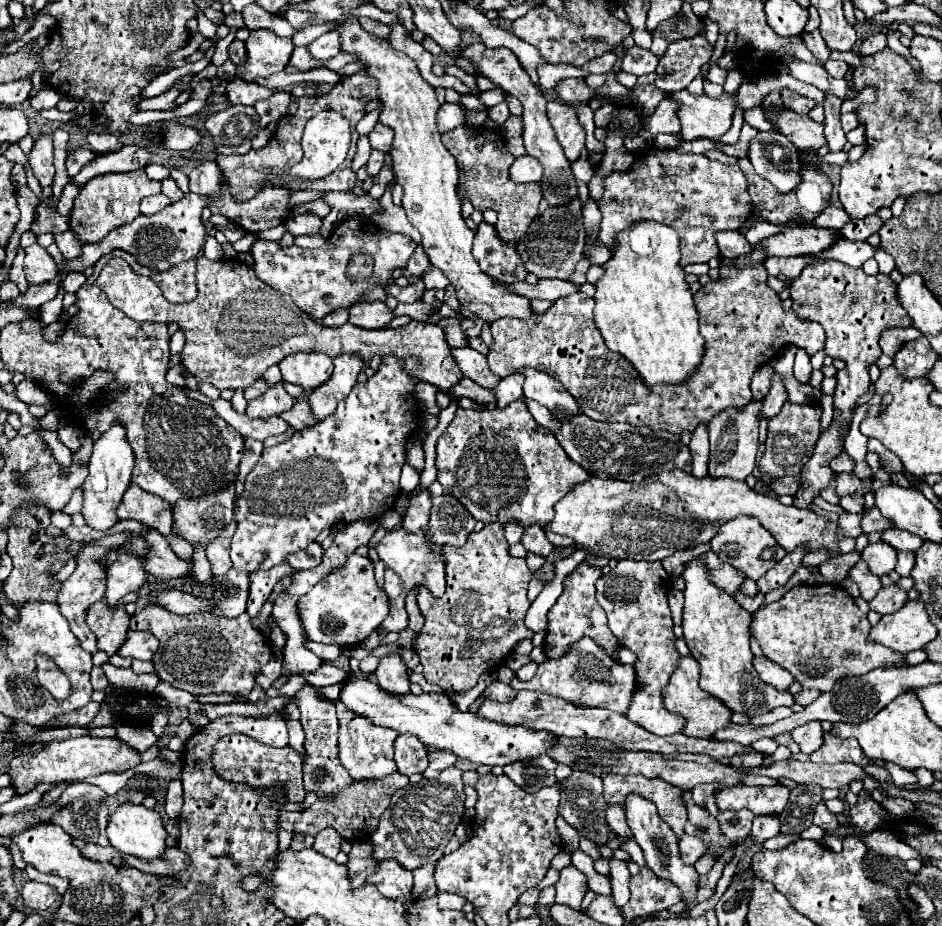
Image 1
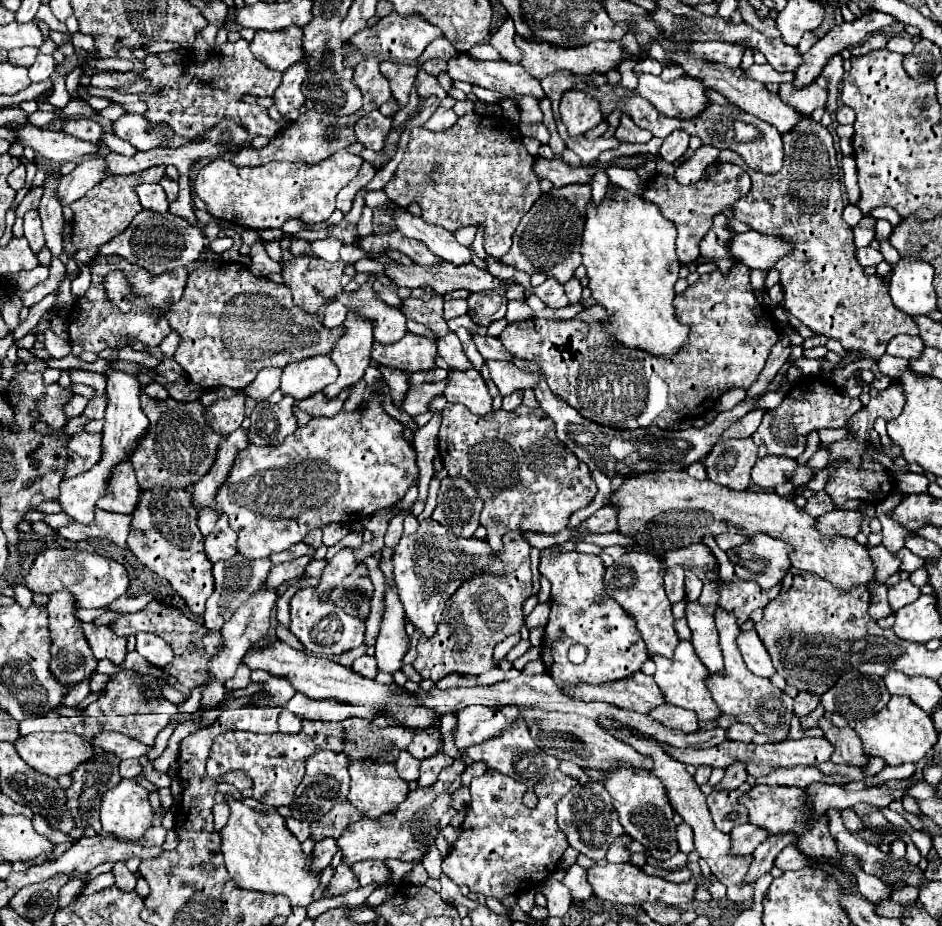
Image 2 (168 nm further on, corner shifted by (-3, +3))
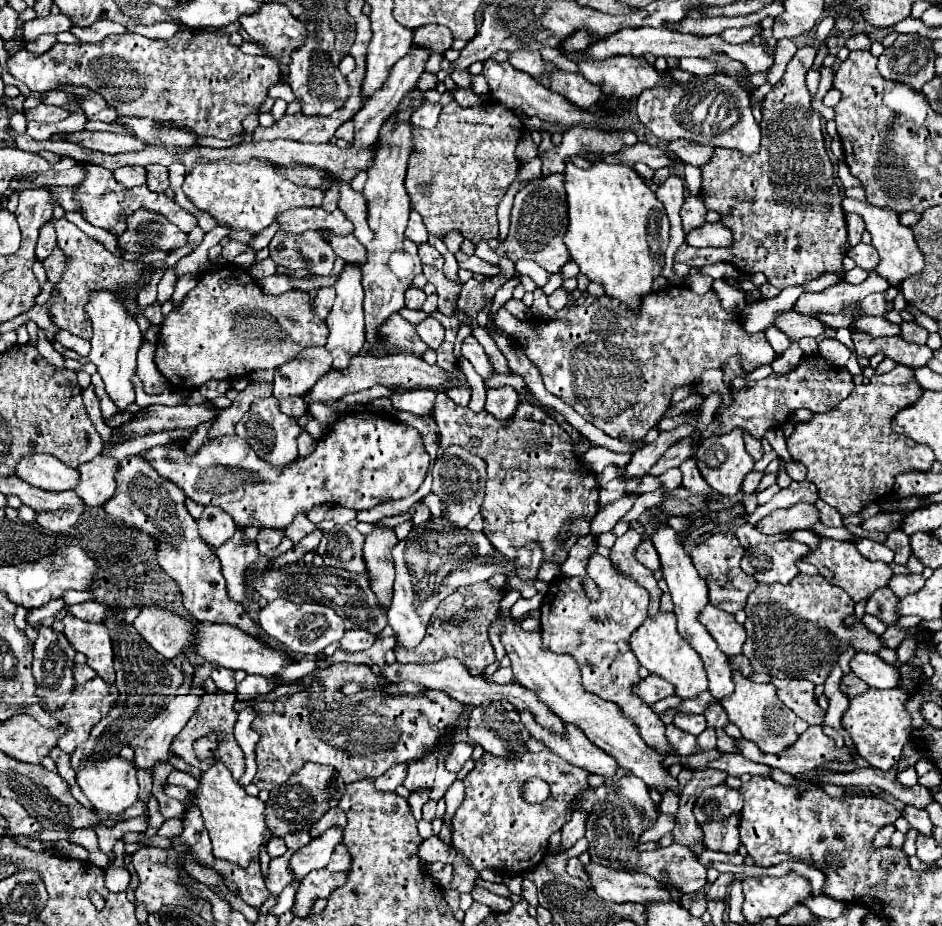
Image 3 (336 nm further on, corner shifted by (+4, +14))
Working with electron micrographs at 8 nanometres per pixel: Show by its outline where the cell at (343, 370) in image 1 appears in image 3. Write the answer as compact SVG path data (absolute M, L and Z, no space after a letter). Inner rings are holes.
M347 264L339 276L339 280L335 282L335 304L329 312L327 328L329 328L329 336L327 336L327 344L325 348L331 352L333 356L333 370L345 370L349 366L349 360L353 356L359 354L359 350L365 344L365 320L363 320L363 302L361 302L361 272L359 266Z

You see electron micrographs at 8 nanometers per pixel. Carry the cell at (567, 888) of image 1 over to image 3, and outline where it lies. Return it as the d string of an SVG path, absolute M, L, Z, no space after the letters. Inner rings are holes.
M671 844L655 852L641 852L637 872L661 884L673 884L681 894L697 892L707 884L707 868L703 868L697 856L681 844Z

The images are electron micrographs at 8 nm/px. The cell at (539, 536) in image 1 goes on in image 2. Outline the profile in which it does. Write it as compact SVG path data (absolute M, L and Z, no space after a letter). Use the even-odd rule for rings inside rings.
M544 549L540 555L540 573L552 583L550 619L544 629L540 651L550 677L566 685L580 681L600 685L638 673L648 659L648 649L636 629L636 619L628 617L604 591L604 565L600 557L576 551L556 553L554 549ZM574 643L582 643L588 649L588 657L582 665L574 665L566 657Z

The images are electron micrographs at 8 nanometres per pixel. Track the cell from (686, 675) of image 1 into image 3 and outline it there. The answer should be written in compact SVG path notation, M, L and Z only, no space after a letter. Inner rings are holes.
M657 614L657 618L647 618L633 632L633 638L629 644L641 666L645 666L651 674L657 674L667 682L671 682L677 690L677 696L687 700L705 692L709 686L709 680L699 654L679 636L675 622L677 622L675 614Z

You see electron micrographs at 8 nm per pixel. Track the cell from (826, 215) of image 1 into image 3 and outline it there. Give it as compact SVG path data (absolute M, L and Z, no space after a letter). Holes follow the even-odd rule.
M843 198L843 210L845 212L855 212L859 214L865 222L867 222L867 230L871 232L871 238L873 238L873 246L877 248L879 252L879 264L875 266L875 272L885 278L891 286L899 286L905 278L913 276L913 274L919 274L925 266L925 256L923 252L919 250L915 238L913 238L913 232L911 228L903 226L899 222L899 216L893 212L893 210L887 210L887 208L877 208L877 206L871 206L871 204L865 204L865 202L859 202L855 198Z

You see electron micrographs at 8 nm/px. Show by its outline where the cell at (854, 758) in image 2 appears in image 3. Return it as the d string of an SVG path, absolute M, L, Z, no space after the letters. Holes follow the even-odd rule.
M773 678L773 684L777 686L781 702L785 702L787 708L791 708L799 718L813 726L823 726L825 710L819 708L817 698L813 694L813 684L805 680L777 680Z

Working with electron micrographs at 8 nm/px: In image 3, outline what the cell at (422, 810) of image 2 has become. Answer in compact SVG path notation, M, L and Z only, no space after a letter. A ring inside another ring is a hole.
M331 826L321 836L313 838L307 846L297 850L291 858L293 880L305 878L311 870L325 868L333 856L335 846L341 842L343 842L343 830L339 826Z

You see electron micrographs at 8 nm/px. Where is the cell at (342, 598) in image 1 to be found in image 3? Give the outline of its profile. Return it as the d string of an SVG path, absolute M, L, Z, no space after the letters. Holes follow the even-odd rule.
M273 600L259 612L261 628L273 636L277 642L281 642L289 652L313 656L321 654L329 644L337 644L345 634L345 624L341 622L341 616L333 612L333 608L323 604L293 604L289 600Z

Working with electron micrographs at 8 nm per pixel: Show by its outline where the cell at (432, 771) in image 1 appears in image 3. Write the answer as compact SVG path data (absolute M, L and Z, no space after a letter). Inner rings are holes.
M425 756L421 760L409 762L409 772L407 772L403 786L409 788L411 792L421 790L421 788L431 788L433 778L435 778L435 770L437 770L437 758L435 756Z

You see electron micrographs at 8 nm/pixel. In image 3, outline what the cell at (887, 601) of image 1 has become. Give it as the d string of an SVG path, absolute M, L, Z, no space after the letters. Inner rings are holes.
M895 574L889 580L889 588L893 590L893 594L897 598L905 598L907 594L917 592L923 584L925 584L925 580L921 574Z

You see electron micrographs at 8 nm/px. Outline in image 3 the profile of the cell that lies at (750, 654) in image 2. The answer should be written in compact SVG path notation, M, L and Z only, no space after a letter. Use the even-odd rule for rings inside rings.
M709 604L701 612L701 624L709 630L725 656L739 656L743 652L743 644L747 640L745 626L739 624L733 614L717 610Z

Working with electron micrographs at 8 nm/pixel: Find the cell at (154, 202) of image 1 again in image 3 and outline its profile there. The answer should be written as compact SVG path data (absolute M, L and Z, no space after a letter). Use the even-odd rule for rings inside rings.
M123 166L113 170L117 182L121 182L125 188L135 188L147 184L147 170L143 166Z

